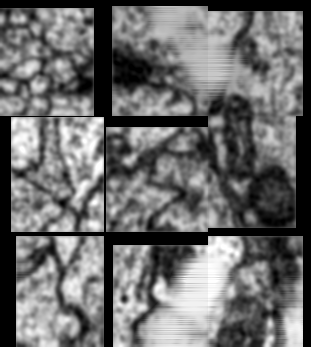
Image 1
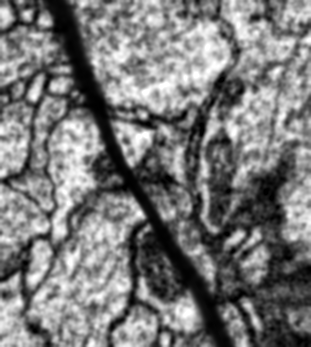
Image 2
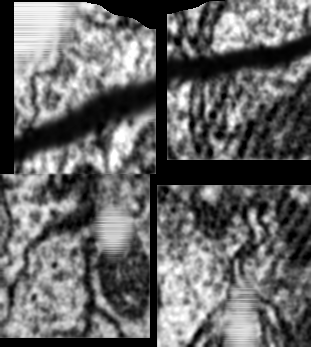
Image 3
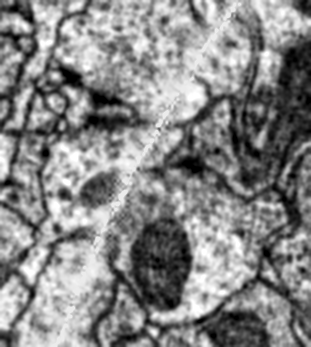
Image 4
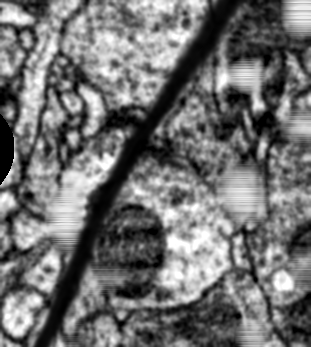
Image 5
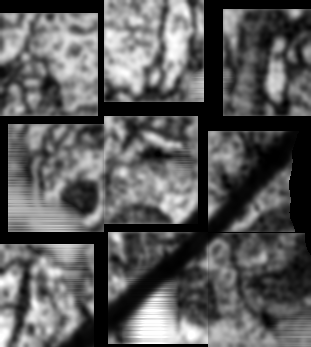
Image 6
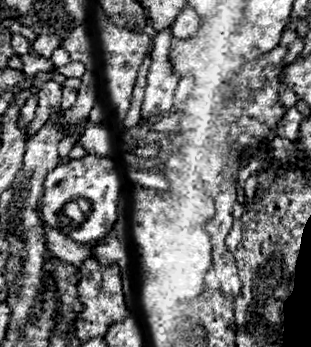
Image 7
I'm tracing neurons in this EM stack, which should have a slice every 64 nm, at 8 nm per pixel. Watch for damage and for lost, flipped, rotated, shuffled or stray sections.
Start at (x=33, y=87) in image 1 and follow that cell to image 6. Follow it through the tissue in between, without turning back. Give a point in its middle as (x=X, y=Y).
(x=33, y=98)

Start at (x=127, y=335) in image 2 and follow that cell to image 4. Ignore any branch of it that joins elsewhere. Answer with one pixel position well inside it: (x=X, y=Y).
(x=127, y=319)

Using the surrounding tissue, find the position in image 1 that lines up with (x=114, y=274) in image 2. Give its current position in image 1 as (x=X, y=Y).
(x=131, y=268)

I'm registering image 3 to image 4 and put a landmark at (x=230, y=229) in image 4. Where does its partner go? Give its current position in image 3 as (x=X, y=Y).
(x=199, y=251)

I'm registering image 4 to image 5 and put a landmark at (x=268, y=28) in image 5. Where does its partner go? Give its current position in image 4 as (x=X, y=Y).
(x=302, y=37)

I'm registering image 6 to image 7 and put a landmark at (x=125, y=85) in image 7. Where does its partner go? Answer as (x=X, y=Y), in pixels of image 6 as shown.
(x=141, y=33)

